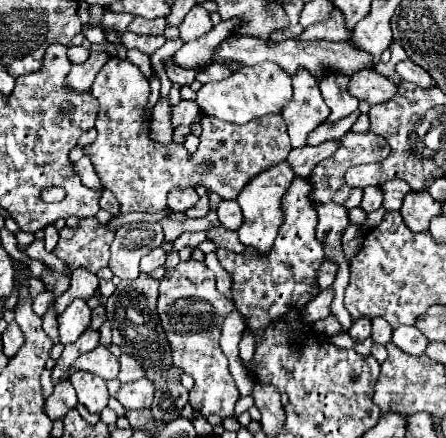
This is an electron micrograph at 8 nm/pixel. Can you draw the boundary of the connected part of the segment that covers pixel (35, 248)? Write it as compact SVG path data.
M35 239L35 241L27 247L27 257L47 263L49 267L53 267L53 271L63 271L63 269L65 269L65 265L63 265L53 253L49 253L49 251L43 247L43 241L41 241L41 239Z

